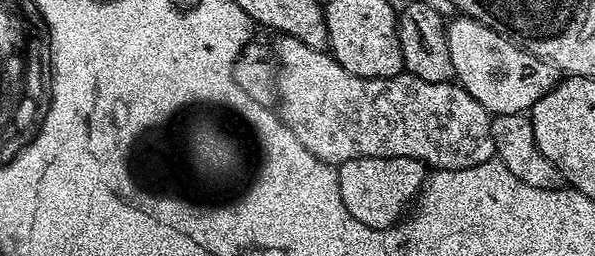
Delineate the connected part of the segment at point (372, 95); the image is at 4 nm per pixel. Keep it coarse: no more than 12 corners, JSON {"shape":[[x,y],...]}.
{"shape":[[283,35],[276,111],[306,151],[495,159],[457,82],[357,76]]}

